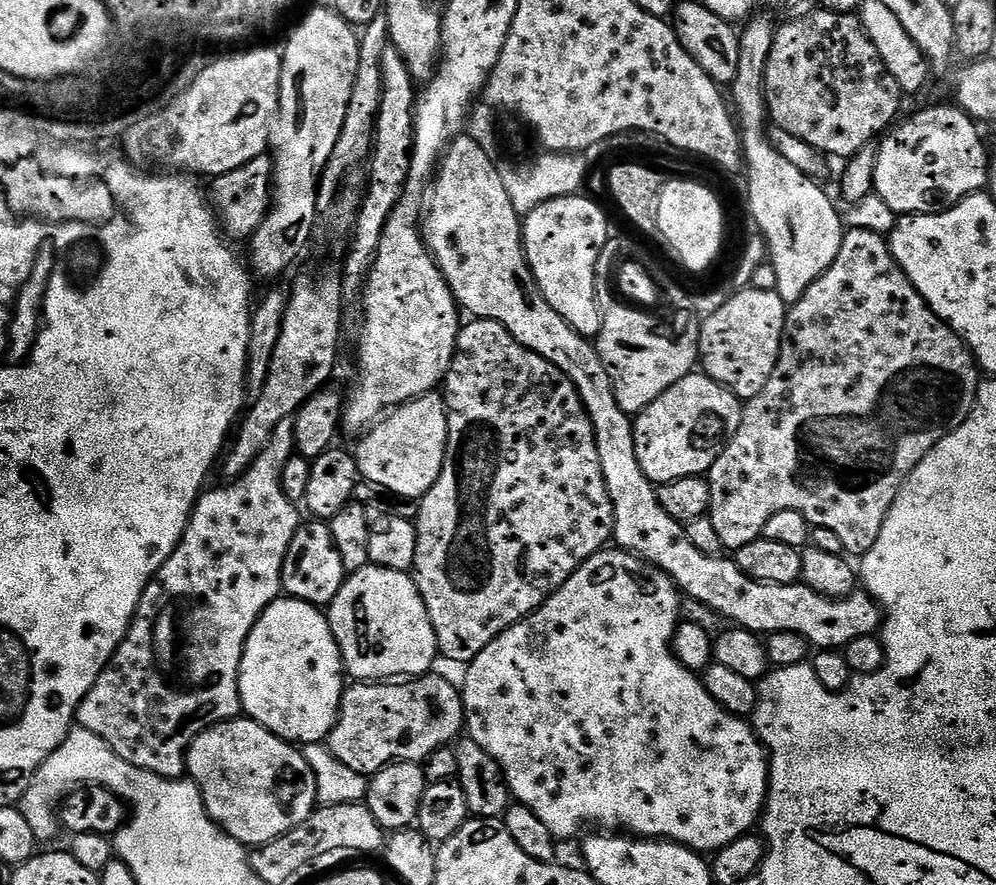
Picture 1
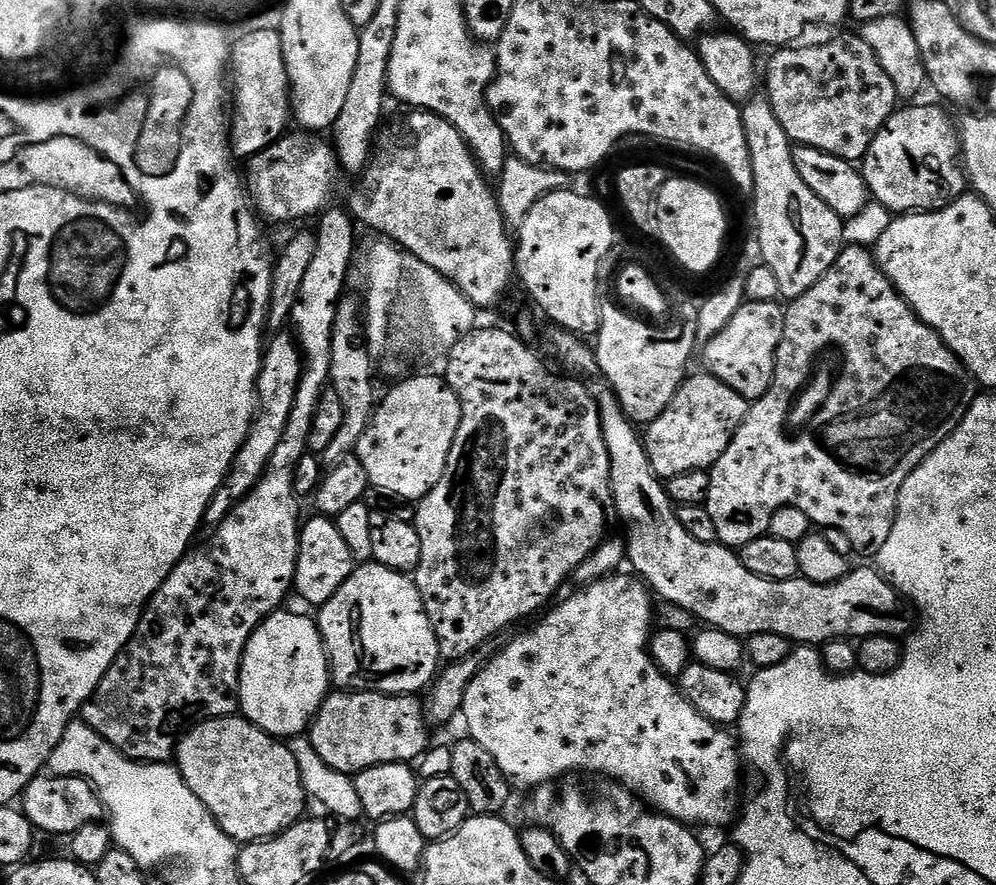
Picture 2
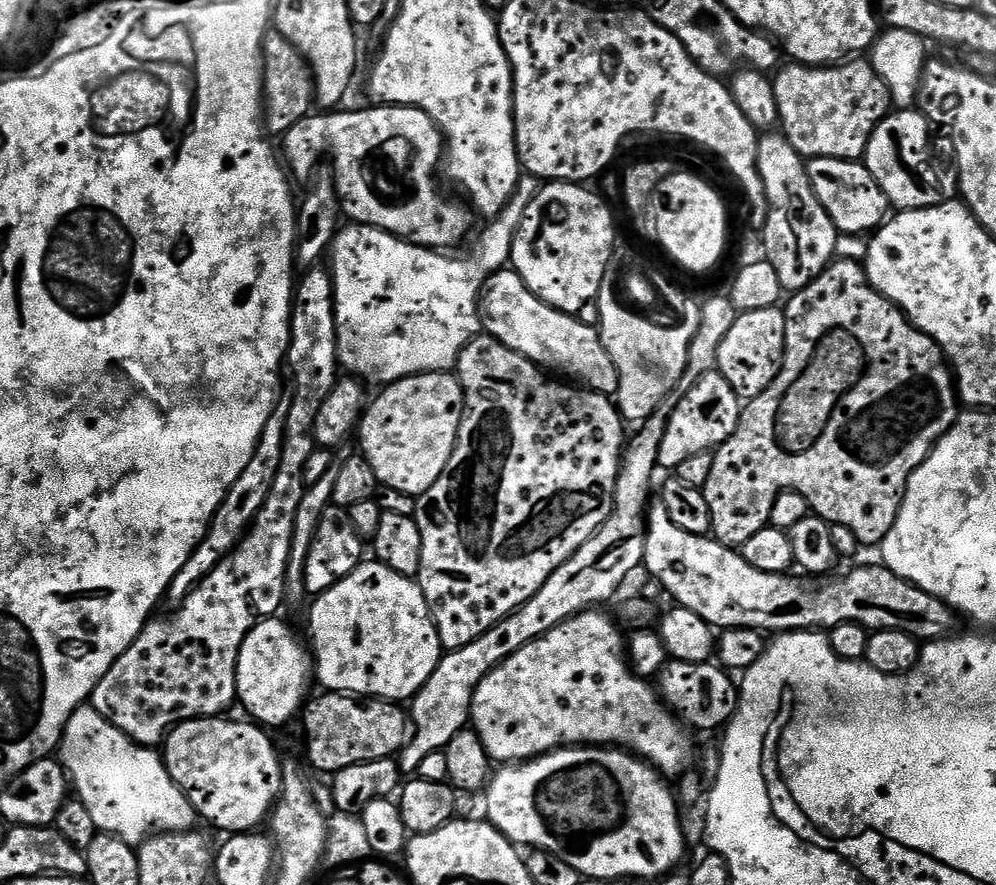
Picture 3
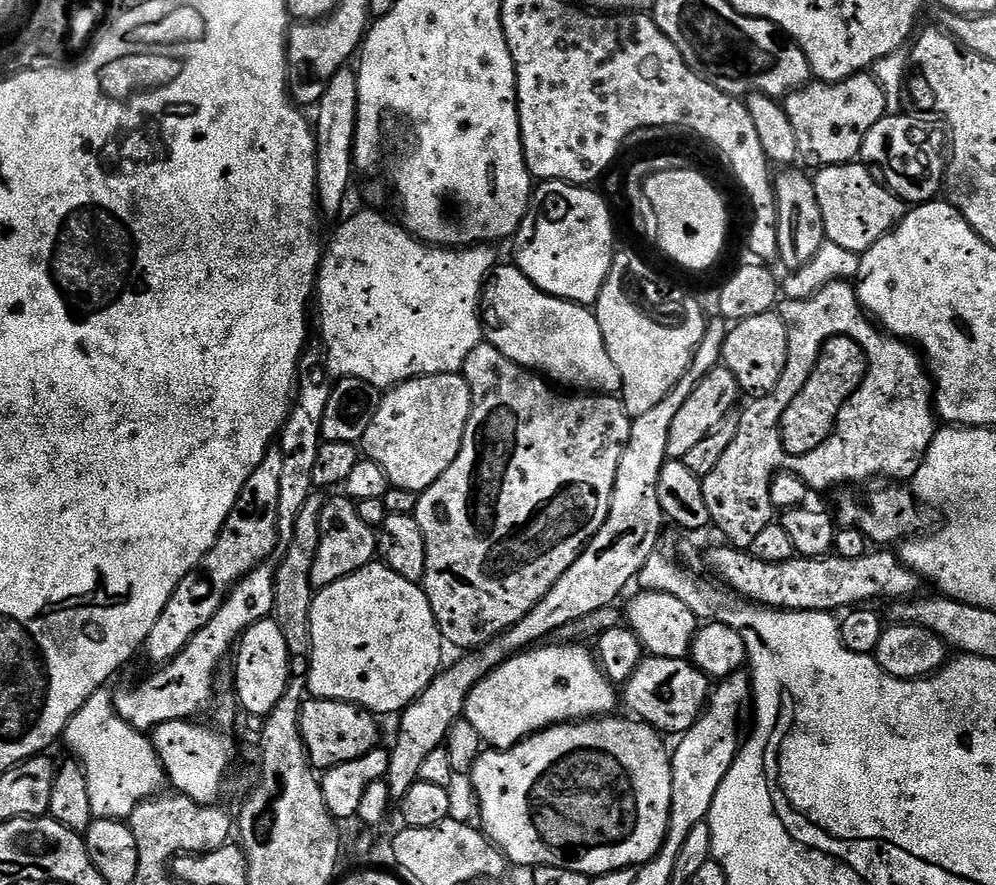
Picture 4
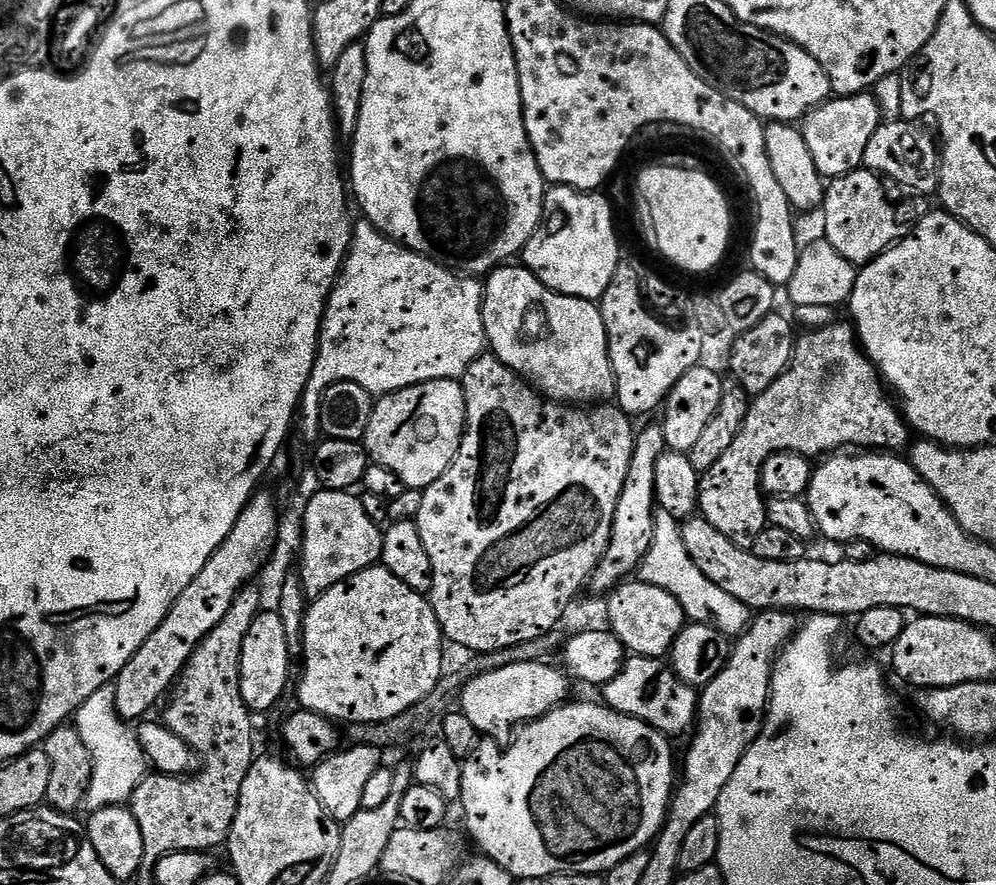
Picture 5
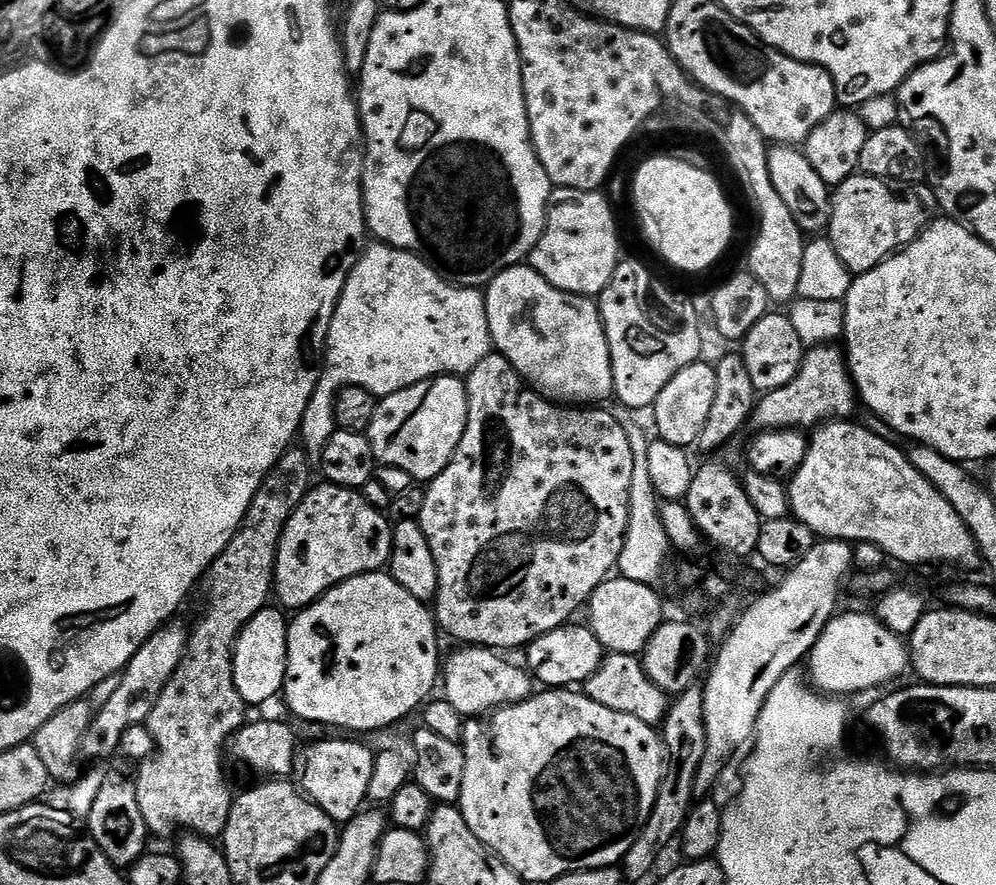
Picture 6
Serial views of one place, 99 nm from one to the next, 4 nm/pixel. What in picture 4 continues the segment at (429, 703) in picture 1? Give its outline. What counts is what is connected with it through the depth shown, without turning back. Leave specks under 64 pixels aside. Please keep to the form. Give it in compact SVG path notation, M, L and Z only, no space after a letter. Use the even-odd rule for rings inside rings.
M305 699L301 706L300 728L312 768L327 770L342 766L342 762L354 762L354 758L370 754L377 747L379 740L376 739L380 736L376 720L373 713L356 704L347 704L345 700Z

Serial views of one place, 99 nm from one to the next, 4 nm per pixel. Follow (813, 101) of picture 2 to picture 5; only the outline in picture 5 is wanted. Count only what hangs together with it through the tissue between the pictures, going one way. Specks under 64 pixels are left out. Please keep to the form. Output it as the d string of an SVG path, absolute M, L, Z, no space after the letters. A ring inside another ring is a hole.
M871 91L836 96L812 109L802 121L806 147L821 177L835 178L857 171L863 165L866 146L882 123L879 104Z

